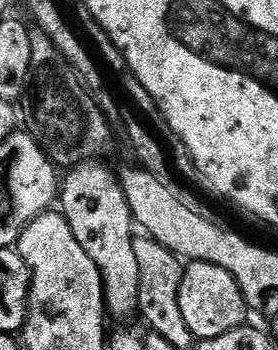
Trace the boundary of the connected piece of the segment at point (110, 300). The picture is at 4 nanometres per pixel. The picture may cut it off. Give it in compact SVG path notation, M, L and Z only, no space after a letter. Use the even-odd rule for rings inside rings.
M100 163L74 166L57 189L57 205L67 221L73 239L92 260L101 282L101 301L115 317L136 316L139 295L139 268L133 255L133 222L127 201L112 175Z

